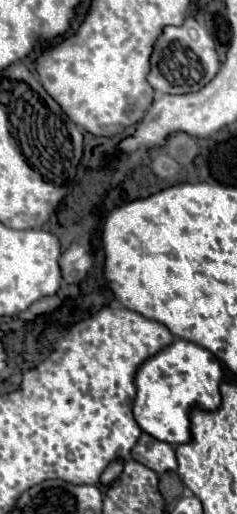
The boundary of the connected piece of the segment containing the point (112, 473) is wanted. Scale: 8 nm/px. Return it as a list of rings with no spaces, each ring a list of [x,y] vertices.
[[[112,462],[112,464],[102,472],[102,476],[100,476],[100,484],[108,486],[108,484],[114,482],[120,474],[122,474],[122,462]]]

